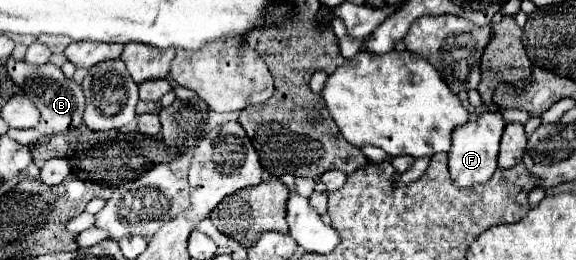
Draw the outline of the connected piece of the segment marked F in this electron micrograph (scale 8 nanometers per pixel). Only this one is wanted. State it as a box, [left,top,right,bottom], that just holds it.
[449,109,507,187]

